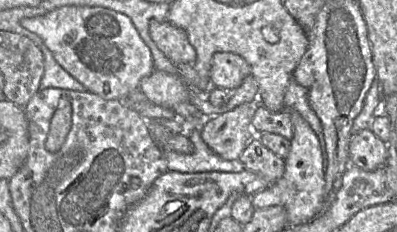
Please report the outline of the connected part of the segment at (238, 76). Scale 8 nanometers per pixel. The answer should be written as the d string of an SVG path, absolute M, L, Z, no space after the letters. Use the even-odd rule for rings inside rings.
M231 52L213 54L209 71L211 86L233 91L250 75L251 68L240 55Z

